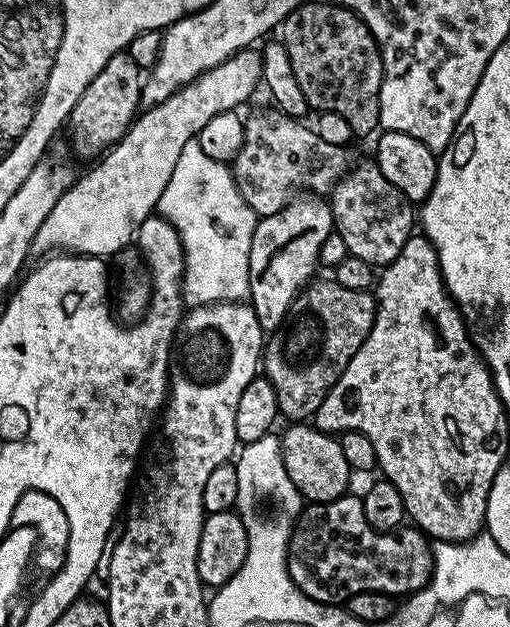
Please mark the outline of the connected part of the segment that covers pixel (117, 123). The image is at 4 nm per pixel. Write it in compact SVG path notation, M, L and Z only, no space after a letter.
M128 51L112 55L80 95L68 125L73 134L73 146L81 156L100 155L125 136L141 108L143 70L135 65Z

